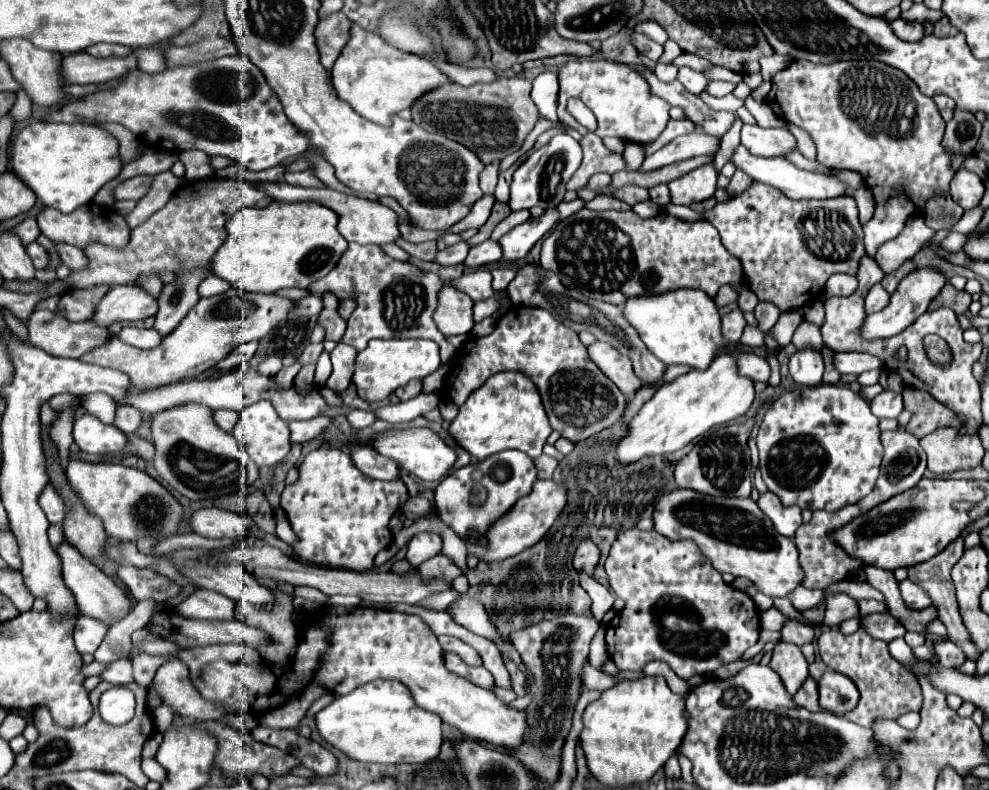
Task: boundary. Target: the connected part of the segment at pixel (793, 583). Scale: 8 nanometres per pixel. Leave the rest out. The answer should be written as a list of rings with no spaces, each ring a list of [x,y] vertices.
[[[676,488],[654,506],[654,530],[670,540],[692,540],[718,572],[744,576],[766,596],[788,596],[802,580],[792,538],[780,536],[752,498],[706,496],[692,488]]]

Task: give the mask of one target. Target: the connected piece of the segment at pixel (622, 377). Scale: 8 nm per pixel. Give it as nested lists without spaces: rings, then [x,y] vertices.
[[[594,342],[588,346],[588,356],[592,362],[620,388],[624,396],[634,396],[640,390],[642,382],[632,370],[632,362],[628,356],[622,356],[606,342]]]

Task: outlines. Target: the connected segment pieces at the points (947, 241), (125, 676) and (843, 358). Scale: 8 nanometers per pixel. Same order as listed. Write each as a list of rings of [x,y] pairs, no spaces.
[[[950,232],[942,240],[942,248],[950,252],[960,252],[966,242],[966,236],[958,232]]]
[[[120,658],[120,660],[114,660],[108,664],[108,668],[100,674],[102,680],[110,682],[110,684],[130,684],[132,682],[132,666],[130,666],[130,660],[126,658]]]
[[[836,352],[834,354],[834,368],[840,374],[862,374],[874,368],[882,368],[882,362],[872,356],[872,354],[864,354],[864,352]]]

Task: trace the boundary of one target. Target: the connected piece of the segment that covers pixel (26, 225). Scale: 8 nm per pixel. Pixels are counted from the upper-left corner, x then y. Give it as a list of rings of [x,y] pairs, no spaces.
[[[26,218],[20,224],[16,224],[12,228],[12,234],[16,234],[24,246],[28,246],[30,242],[34,242],[40,236],[40,228],[36,224],[36,218]]]

